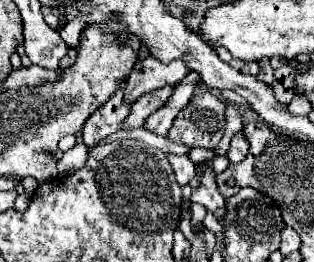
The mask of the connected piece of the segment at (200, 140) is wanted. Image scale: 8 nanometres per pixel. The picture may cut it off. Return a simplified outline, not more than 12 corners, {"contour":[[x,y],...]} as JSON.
{"contour":[[196,93],[176,115],[168,139],[214,149],[226,103]]}

